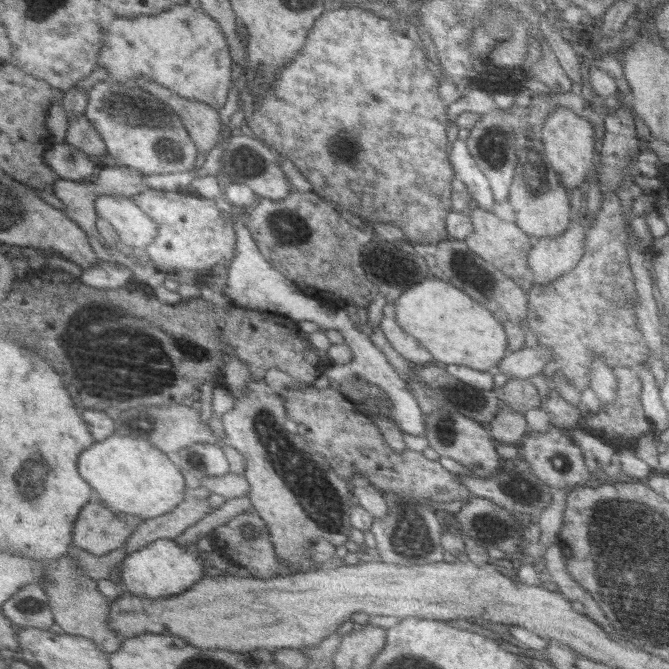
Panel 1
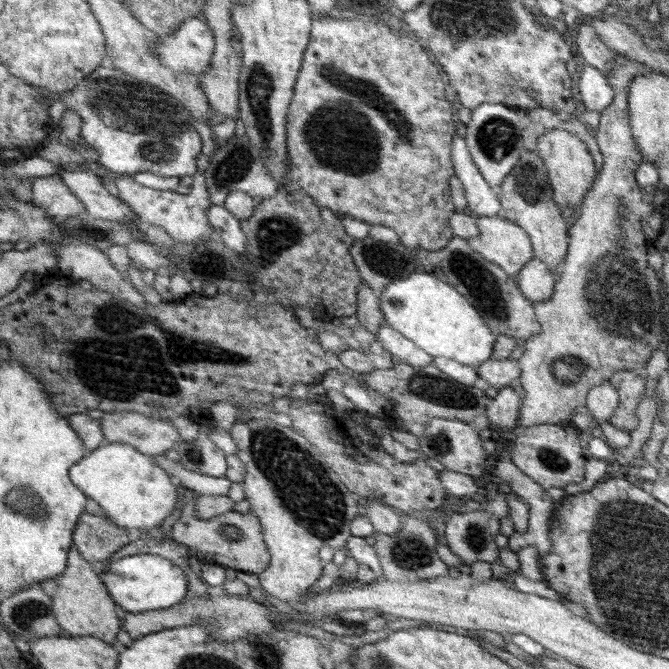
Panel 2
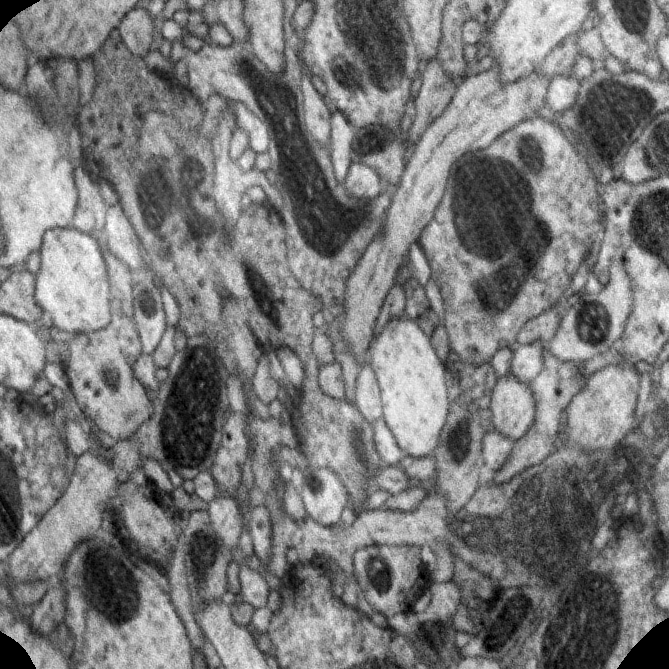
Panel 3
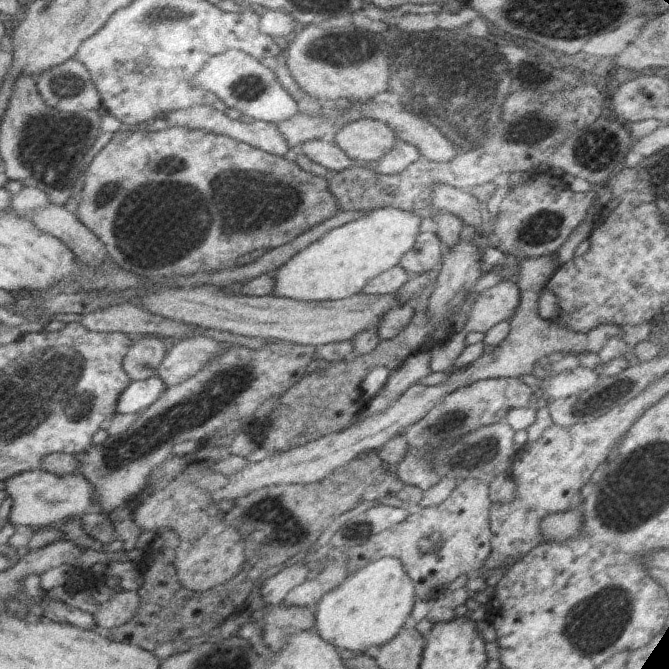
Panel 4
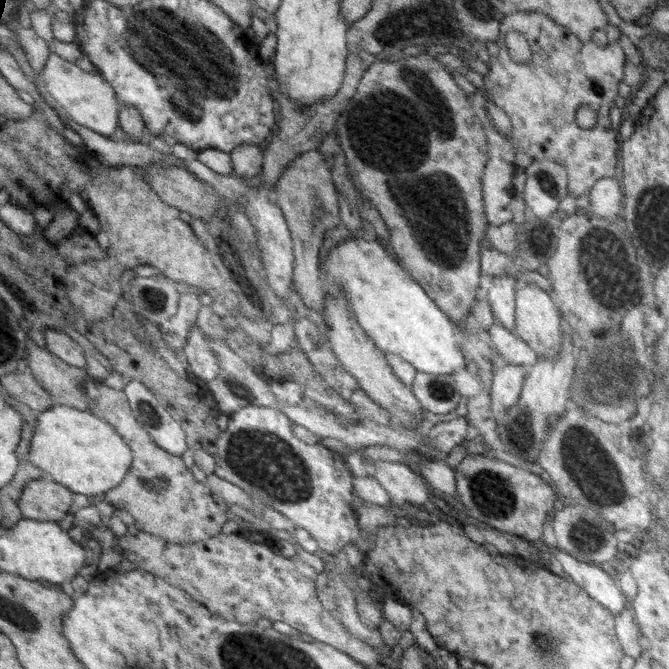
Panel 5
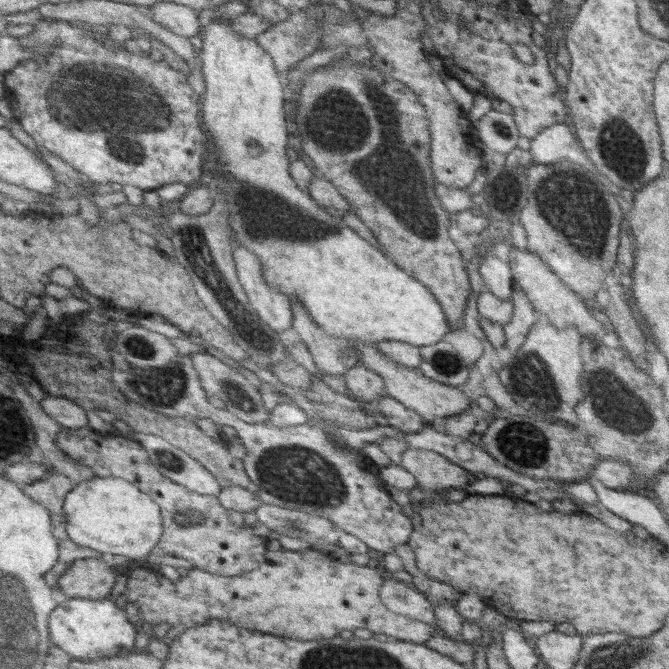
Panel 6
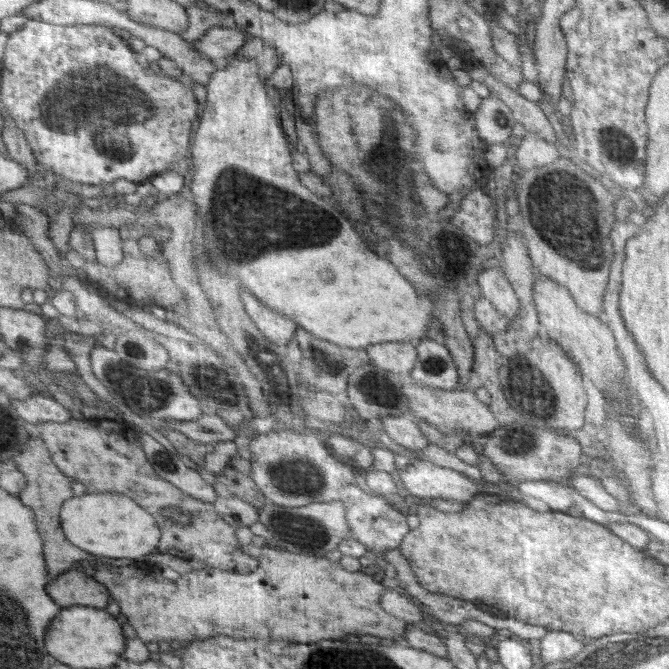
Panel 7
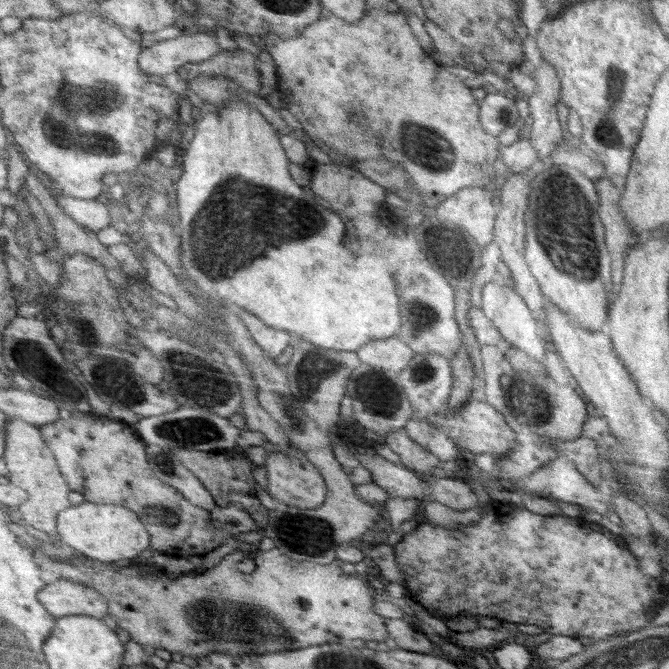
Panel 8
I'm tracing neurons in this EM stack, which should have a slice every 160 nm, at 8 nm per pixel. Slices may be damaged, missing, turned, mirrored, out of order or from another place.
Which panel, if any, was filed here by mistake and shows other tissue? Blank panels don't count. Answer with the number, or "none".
none

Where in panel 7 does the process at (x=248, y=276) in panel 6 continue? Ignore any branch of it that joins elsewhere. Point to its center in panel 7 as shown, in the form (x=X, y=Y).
(x=280, y=329)

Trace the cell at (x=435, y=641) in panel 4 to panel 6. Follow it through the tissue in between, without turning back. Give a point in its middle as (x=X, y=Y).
(x=88, y=629)

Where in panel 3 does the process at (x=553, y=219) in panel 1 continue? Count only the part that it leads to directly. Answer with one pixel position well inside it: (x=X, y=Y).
(x=559, y=382)

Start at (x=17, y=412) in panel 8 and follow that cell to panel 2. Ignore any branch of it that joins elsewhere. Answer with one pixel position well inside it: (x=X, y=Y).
(x=154, y=436)

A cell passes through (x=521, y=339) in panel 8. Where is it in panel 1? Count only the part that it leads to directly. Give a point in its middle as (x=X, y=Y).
(x=480, y=188)

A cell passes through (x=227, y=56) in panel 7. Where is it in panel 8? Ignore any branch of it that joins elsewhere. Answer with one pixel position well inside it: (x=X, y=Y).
(x=161, y=59)

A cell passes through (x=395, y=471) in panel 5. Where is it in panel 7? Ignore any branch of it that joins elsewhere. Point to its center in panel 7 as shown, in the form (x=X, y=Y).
(x=422, y=479)

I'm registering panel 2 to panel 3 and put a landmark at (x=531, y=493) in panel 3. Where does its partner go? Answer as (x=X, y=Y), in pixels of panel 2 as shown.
(x=583, y=292)

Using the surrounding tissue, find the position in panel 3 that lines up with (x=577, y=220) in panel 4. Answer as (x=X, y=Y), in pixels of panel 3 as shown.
(x=372, y=600)

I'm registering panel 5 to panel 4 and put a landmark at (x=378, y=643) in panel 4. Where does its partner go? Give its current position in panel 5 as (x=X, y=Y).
(x=52, y=466)

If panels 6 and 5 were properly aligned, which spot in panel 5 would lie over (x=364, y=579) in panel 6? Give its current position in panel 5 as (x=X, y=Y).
(x=302, y=579)

